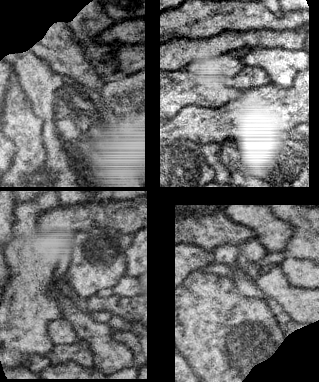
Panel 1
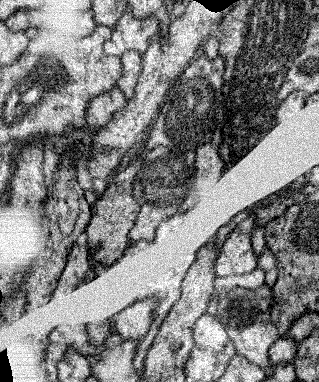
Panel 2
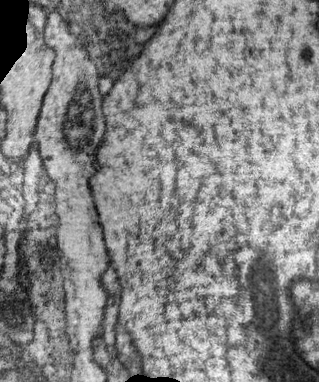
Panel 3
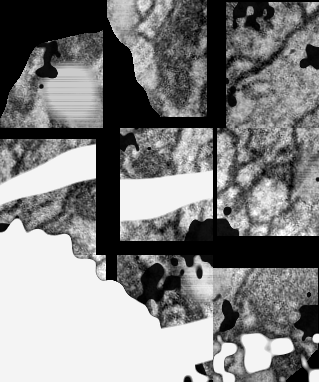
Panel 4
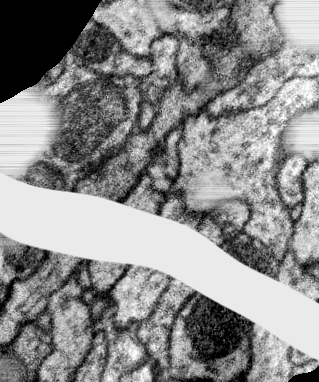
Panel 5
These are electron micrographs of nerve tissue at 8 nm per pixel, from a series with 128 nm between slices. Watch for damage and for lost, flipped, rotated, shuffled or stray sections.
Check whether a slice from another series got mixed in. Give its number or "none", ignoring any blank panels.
3

